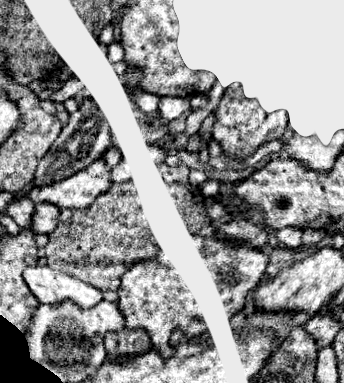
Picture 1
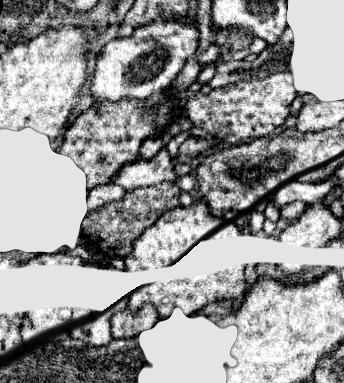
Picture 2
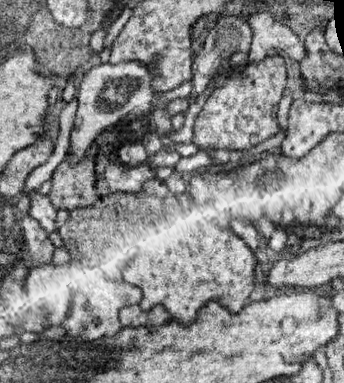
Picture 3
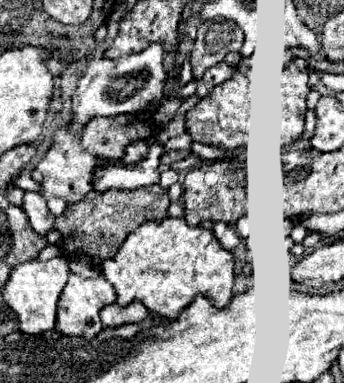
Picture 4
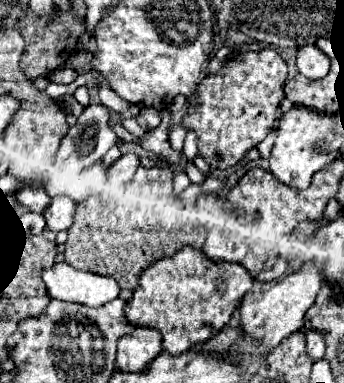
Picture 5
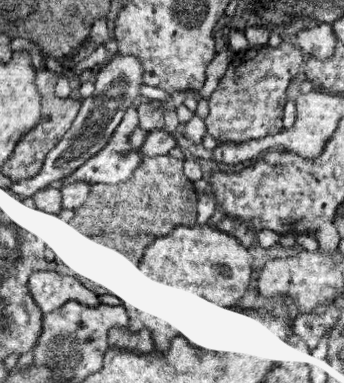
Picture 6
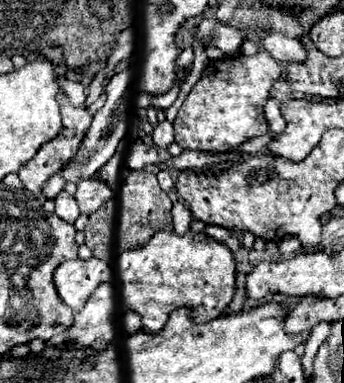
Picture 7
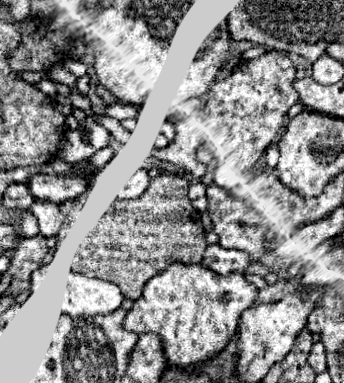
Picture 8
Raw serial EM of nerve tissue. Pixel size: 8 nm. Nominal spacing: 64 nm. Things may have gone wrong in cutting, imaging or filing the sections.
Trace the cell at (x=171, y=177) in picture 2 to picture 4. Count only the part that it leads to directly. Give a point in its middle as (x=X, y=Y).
(x=111, y=175)

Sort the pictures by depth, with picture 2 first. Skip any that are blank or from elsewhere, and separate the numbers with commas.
2, 4, 3, 7, 6, 1, 5, 8

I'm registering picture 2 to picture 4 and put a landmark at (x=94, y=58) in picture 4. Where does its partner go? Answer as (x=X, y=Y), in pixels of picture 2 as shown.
(x=103, y=45)

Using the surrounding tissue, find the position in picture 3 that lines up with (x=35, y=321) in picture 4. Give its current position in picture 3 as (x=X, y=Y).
(x=52, y=318)

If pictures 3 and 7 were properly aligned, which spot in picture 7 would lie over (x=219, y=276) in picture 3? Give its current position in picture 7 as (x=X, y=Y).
(x=200, y=279)

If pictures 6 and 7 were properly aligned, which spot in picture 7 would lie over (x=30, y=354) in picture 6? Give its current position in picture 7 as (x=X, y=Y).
(x=53, y=344)

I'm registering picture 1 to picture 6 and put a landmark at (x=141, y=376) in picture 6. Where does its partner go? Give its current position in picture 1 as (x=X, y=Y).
(x=140, y=369)

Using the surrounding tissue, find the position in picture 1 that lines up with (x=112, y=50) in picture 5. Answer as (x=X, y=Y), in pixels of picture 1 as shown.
(x=134, y=43)

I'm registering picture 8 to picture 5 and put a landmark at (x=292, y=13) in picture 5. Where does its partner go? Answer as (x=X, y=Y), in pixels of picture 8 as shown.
(x=305, y=17)

